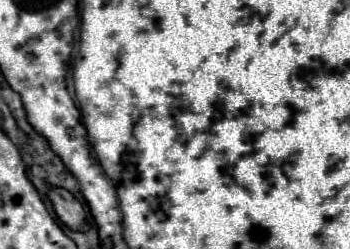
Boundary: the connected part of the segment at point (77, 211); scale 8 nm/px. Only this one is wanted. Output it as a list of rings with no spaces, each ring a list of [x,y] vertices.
[[[51,189],[49,193],[49,199],[53,203],[53,209],[57,213],[57,217],[73,231],[87,231],[89,229],[89,223],[85,219],[85,225],[83,225],[83,205],[65,189]]]

